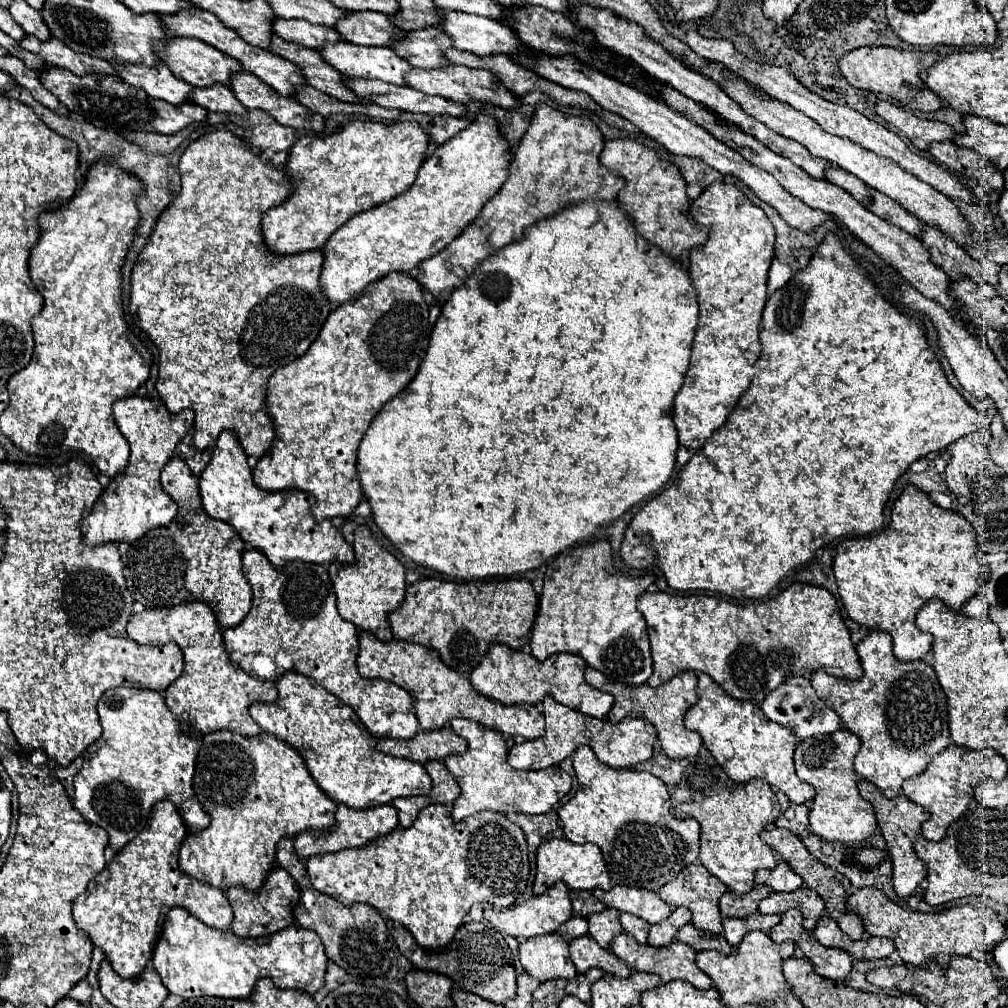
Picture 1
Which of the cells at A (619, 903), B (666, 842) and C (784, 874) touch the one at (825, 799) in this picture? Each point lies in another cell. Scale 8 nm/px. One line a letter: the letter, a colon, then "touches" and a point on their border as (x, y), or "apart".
A: apart
B: apart
C: apart

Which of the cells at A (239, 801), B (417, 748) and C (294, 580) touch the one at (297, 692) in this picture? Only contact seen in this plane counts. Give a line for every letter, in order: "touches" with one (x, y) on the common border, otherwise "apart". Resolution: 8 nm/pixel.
A: touches (304, 763)
B: touches (396, 757)
C: touches (335, 697)

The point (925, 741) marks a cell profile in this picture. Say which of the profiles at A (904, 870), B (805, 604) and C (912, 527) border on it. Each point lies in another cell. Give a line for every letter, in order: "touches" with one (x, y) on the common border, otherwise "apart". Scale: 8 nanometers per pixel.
A: touches (880, 789)
B: touches (840, 677)
C: touches (892, 647)

